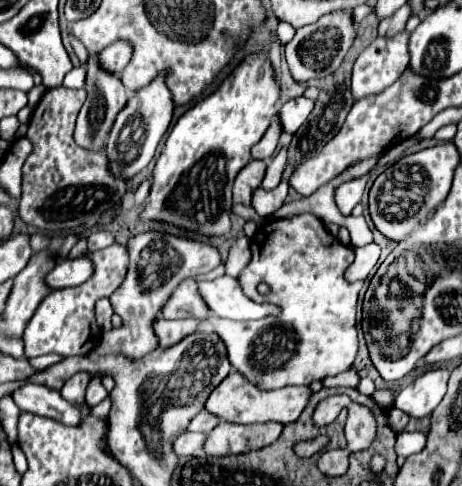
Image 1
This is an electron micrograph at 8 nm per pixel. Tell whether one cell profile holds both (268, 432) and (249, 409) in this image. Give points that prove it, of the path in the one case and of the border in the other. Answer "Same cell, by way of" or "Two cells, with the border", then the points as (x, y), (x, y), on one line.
Two cells, with the border (221, 420), (224, 420), (225, 422), (242, 425), (253, 425), (269, 422), (278, 422), (285, 424)

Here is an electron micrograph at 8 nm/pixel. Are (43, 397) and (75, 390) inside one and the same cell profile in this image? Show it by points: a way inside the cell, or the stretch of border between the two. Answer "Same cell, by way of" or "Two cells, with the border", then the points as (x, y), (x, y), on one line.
Two cells, with the border (59, 391), (67, 400), (71, 400), (76, 405), (81, 407), (81, 410), (83, 412), (80, 422)

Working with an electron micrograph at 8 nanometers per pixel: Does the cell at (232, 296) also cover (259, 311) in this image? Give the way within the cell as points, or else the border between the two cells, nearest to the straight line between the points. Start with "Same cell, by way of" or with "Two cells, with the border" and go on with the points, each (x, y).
Same cell, by way of (246, 307)

